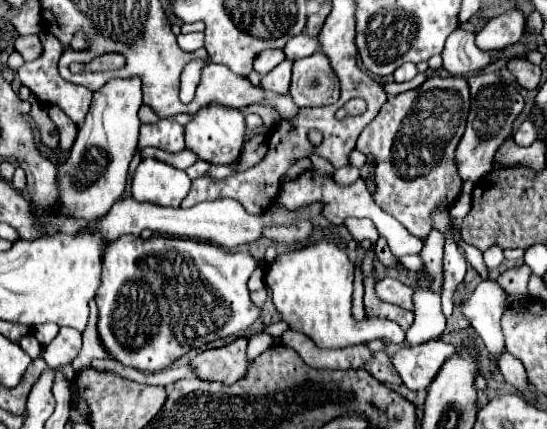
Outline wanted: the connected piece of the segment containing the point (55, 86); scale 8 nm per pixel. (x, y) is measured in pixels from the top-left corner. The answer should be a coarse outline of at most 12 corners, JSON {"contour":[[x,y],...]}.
{"contour":[[40,32],[42,54],[18,74],[46,106],[80,128],[92,92],[58,74],[62,42]]}

